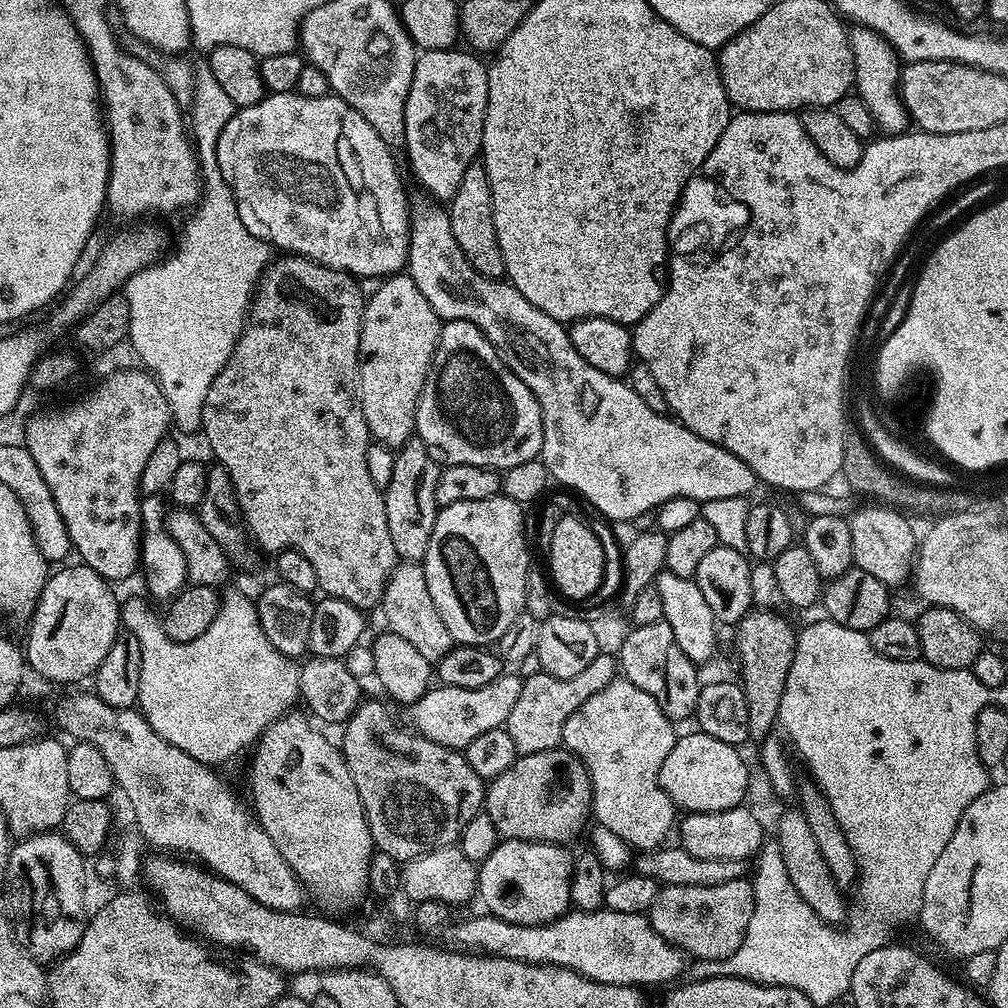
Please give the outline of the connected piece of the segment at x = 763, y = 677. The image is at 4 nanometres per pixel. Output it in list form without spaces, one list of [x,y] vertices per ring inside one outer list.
[[[752,610],[735,625],[736,656],[740,659],[739,683],[744,690],[748,711],[748,735],[753,741],[769,739],[768,727],[777,723],[782,702],[782,690],[786,686],[786,674],[790,674],[790,662],[794,662],[797,629],[790,621],[779,616],[776,610]]]

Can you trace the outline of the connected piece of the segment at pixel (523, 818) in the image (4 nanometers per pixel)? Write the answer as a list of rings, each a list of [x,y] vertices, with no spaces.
[[[563,746],[550,750],[535,752],[529,756],[521,755],[510,770],[498,774],[487,785],[484,793],[483,812],[494,822],[501,837],[506,840],[532,840],[535,844],[567,845],[584,828],[584,823],[590,820],[592,810],[592,783],[588,777],[586,766],[574,753]]]

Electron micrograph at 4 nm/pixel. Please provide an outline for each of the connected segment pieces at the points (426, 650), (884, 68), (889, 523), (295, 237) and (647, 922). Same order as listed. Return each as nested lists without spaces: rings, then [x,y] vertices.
[[[400,562],[392,571],[388,585],[384,587],[384,620],[387,631],[398,634],[398,638],[406,638],[422,658],[438,662],[454,647],[450,630],[446,630],[446,622],[442,622],[442,614],[438,606],[434,606],[434,598],[430,598],[430,590],[426,586],[426,574],[423,563]]]
[[[859,26],[851,29],[848,37],[852,53],[854,54],[854,81],[855,91],[870,108],[870,114],[874,114],[874,122],[877,129],[884,134],[899,134],[909,131],[910,121],[908,112],[904,108],[904,101],[900,99],[900,69],[902,61],[896,51],[878,33],[869,28]]]
[[[869,503],[869,508],[860,508],[850,516],[850,546],[852,563],[868,574],[878,578],[887,586],[894,586],[909,579],[914,567],[914,557],[918,551],[917,537],[912,537],[912,524],[903,511],[879,503]]]
[[[274,92],[265,95],[254,106],[237,108],[234,118],[226,122],[226,130],[222,130],[222,138],[218,138],[218,166],[222,170],[222,178],[230,186],[230,190],[236,199],[238,214],[242,218],[242,226],[254,234],[254,238],[262,238],[273,249],[284,254],[304,256],[307,260],[313,260],[327,268],[341,268],[343,272],[349,272],[351,276],[363,278],[374,276],[387,278],[405,271],[408,262],[408,229],[409,217],[404,217],[404,196],[396,192],[396,164],[392,161],[393,149],[382,142],[380,135],[343,100],[342,97],[329,94],[322,98],[310,98],[301,96],[299,92]]]
[[[569,910],[557,920],[538,926],[522,926],[491,914],[483,915],[472,916],[461,924],[453,923],[447,929],[447,943],[461,952],[501,956],[527,964],[552,964],[555,968],[569,968],[588,980],[618,986],[671,985],[679,981],[686,972],[686,954],[682,949],[666,942],[666,938],[662,938],[662,934],[654,930],[651,919],[644,914]]]

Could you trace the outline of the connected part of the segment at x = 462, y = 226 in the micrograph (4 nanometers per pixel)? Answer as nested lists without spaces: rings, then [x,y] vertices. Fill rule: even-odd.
[[[483,163],[470,165],[466,174],[462,174],[462,186],[458,186],[446,211],[450,218],[450,230],[454,238],[458,238],[458,246],[462,246],[462,254],[466,254],[470,266],[474,266],[474,270],[478,270],[483,276],[503,277],[504,259],[502,250],[498,246],[498,234],[494,226],[490,178],[486,178]]]

